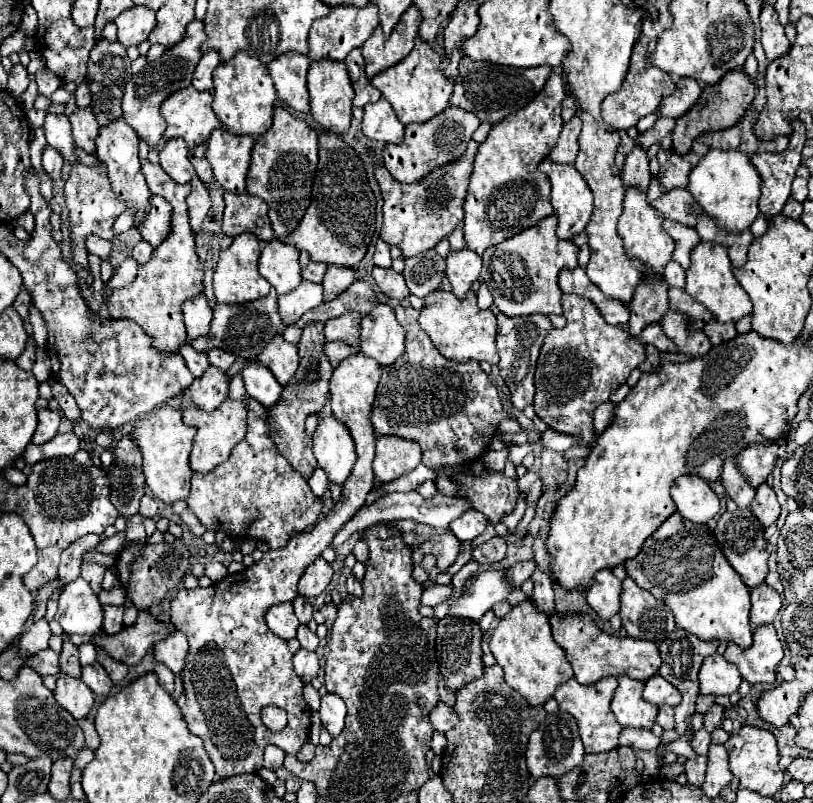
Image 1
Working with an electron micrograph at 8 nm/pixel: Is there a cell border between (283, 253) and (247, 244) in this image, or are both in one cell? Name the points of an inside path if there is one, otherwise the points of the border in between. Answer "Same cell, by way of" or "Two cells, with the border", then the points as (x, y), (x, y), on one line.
Two cells, with the border (264, 244), (259, 259), (259, 271), (260, 274), (271, 284), (271, 289)

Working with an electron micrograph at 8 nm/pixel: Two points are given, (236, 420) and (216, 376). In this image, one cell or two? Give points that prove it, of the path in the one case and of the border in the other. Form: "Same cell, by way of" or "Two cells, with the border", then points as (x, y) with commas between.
Two cells, with the border (183, 411), (196, 407), (197, 409), (204, 410), (204, 412), (211, 412), (229, 398)

